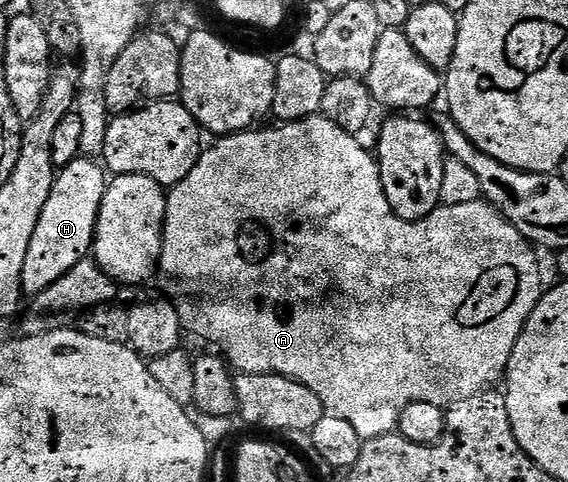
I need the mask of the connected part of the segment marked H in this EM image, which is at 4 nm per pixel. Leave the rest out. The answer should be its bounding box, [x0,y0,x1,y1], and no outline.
[22,158,107,298]

